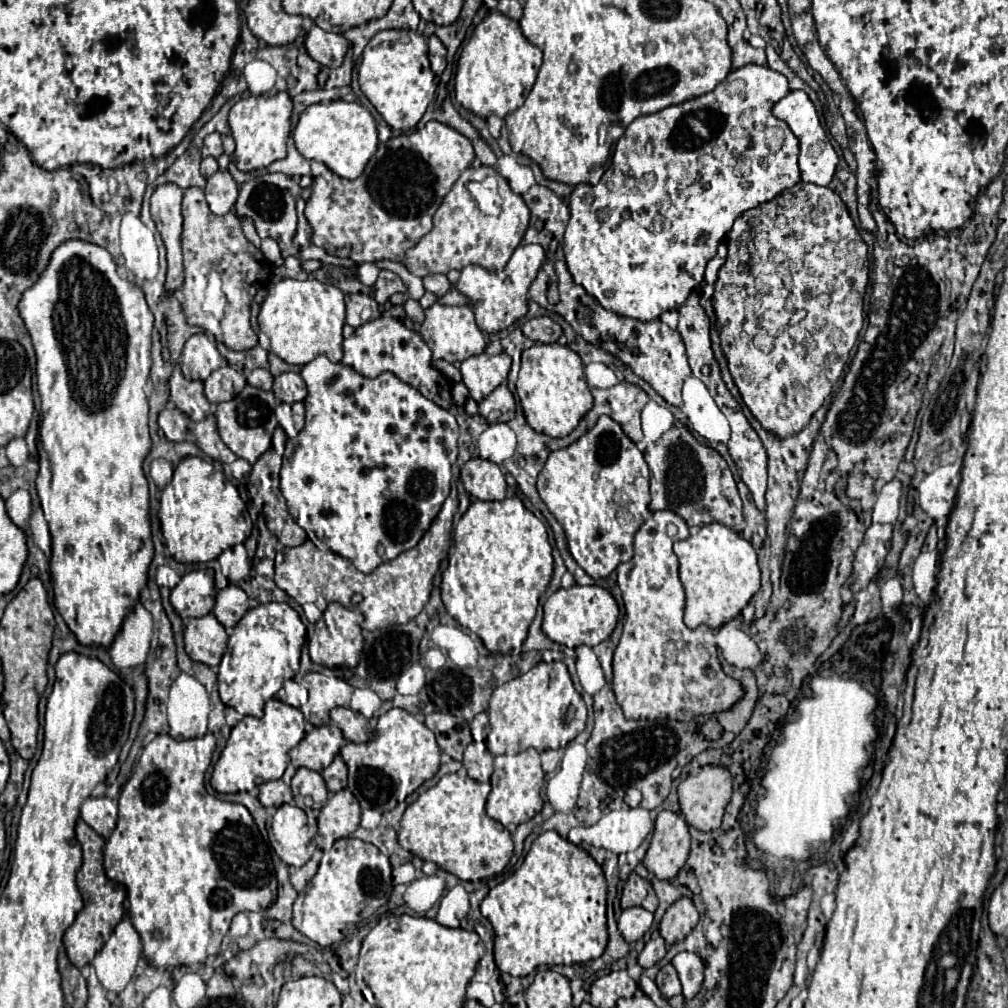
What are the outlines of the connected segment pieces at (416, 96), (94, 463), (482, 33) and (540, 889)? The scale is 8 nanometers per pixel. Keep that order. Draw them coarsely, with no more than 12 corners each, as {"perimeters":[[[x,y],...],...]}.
{"perimeters":[[[378,32],[358,82],[394,130],[412,130],[436,92],[426,38]],[[96,244],[18,308],[54,604],[108,648],[154,554],[154,316]],[[490,12],[464,44],[456,100],[504,118],[530,94],[542,50]],[[542,832],[480,912],[502,972],[608,944],[606,878]]]}

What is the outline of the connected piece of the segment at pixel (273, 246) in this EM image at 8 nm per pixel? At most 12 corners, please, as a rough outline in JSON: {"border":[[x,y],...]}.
{"border":[[270,238],[262,242],[262,254],[274,266],[284,262],[278,244]]}

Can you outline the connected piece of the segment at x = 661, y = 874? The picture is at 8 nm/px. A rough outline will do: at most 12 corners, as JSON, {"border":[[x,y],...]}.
{"border":[[660,812],[642,864],[674,878],[690,852],[676,812]]}

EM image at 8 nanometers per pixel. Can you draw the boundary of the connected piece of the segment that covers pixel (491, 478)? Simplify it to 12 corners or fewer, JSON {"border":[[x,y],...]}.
{"border":[[482,458],[462,466],[460,480],[478,500],[504,500],[502,470]]}

